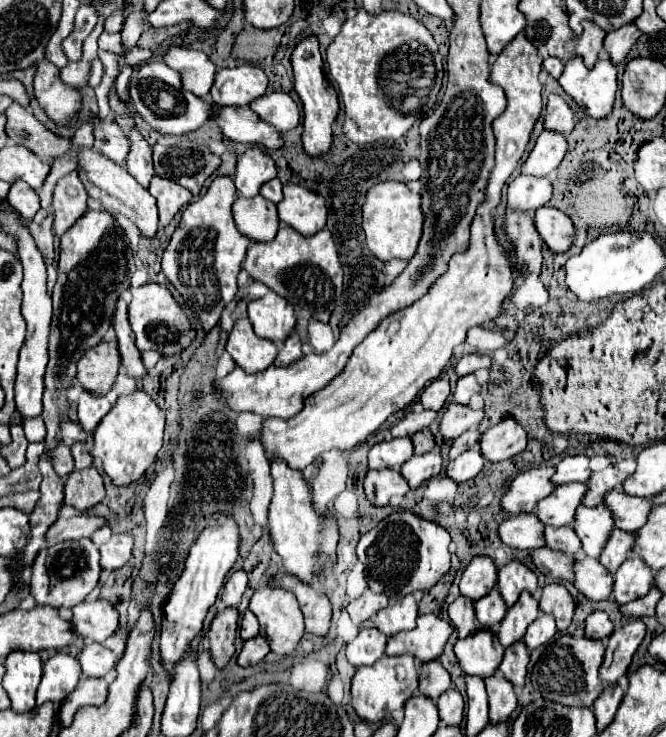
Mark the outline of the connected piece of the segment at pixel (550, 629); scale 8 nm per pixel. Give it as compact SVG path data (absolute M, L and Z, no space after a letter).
M540 613L538 619L534 623L530 623L526 635L524 635L524 643L528 649L534 649L542 643L548 643L554 635L556 635L556 623L554 623L554 617L552 615L546 615L546 613Z

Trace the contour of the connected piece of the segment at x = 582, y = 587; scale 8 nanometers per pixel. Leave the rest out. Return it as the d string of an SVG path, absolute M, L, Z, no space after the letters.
M590 557L578 559L574 565L574 573L576 573L576 581L574 581L576 589L582 595L586 595L590 601L610 599L610 587L614 587L612 573L606 571L606 567L598 563L598 559L590 559Z

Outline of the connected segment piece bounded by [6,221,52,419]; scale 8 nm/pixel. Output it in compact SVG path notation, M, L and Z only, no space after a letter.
M18 221L18 231L6 231L14 237L18 237L18 255L24 265L24 281L22 281L22 291L24 291L24 301L22 301L22 315L28 325L26 341L20 351L20 361L18 361L18 377L16 377L16 411L20 413L22 419L38 417L42 413L42 391L44 391L44 369L48 363L48 333L50 333L50 319L52 319L52 299L46 289L46 265L44 259L28 233L28 229L22 227Z

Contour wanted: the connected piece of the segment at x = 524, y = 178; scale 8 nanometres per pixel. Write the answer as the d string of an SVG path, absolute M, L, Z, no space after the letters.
M518 175L508 185L508 209L518 211L536 211L546 205L552 195L552 177L536 175Z

